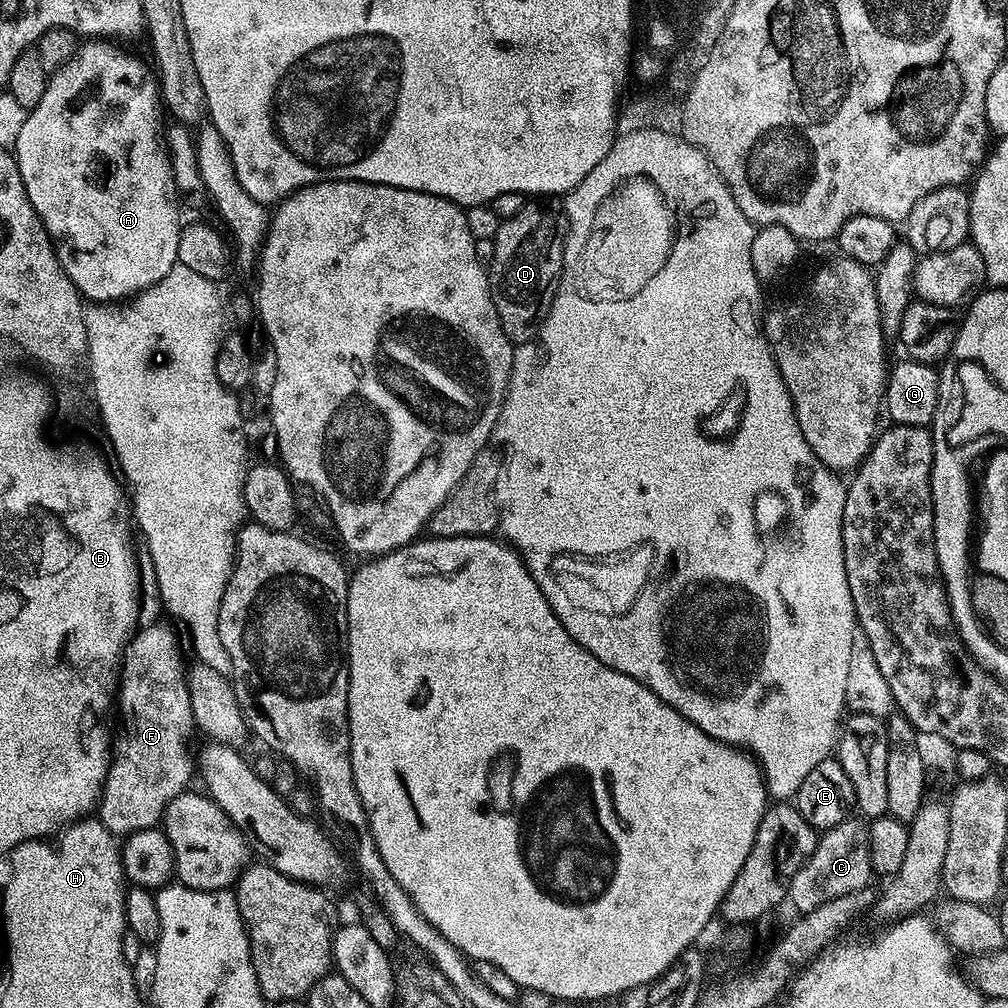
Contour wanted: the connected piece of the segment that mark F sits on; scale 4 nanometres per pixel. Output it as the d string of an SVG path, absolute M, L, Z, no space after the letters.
M152 624L149 628L141 627L128 641L128 647L125 649L122 657L122 671L118 681L118 712L120 708L120 736L115 737L112 758L108 766L108 774L104 777L104 791L101 792L98 801L98 819L104 823L112 835L117 838L126 838L132 832L155 828L164 819L164 811L170 806L170 802L181 792L189 787L188 784L194 780L194 752L188 749L188 739L194 733L194 714L190 710L190 690L188 689L188 674L184 656L180 653L180 640L176 637L176 632L168 624Z

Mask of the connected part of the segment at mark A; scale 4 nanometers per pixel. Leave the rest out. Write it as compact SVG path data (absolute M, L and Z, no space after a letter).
M92 38L87 42L81 43L77 47L75 55L56 72L51 73L48 77L48 85L46 86L46 94L42 94L42 102L38 102L36 108L31 109L26 118L26 122L23 123L22 134L18 134L18 140L14 147L14 155L16 158L16 165L18 170L22 174L22 182L26 186L26 194L30 198L30 202L34 206L37 218L44 223L44 228L48 231L48 236L52 239L53 244L56 246L56 257L60 260L60 265L66 270L66 274L70 278L70 282L74 282L74 286L80 292L81 297L88 302L120 302L125 298L131 298L138 292L144 291L145 288L154 286L162 278L166 278L166 274L170 274L170 270L176 265L176 255L178 254L178 238L180 237L180 229L182 227L182 219L180 220L180 212L176 209L176 200L178 201L178 193L176 190L176 182L172 177L172 159L168 155L168 149L166 147L166 136L162 129L165 127L164 120L160 117L162 113L162 95L160 93L160 86L158 83L158 76L151 67L148 68L139 60L136 56L131 56L124 48L119 48L119 43L109 42L104 38Z

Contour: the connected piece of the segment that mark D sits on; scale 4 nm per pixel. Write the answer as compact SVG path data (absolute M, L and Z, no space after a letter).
M525 203L514 218L503 221L494 240L494 258L491 267L487 269L488 289L494 302L494 310L498 310L500 325L513 345L525 344L526 336L534 331L534 322L542 314L543 307L551 295L552 280L556 277L560 261L560 231L554 225L554 211L551 207L543 208L543 203Z

